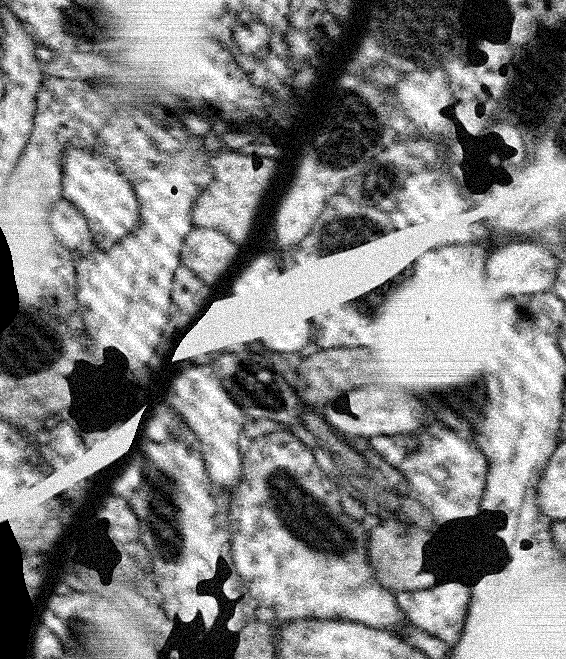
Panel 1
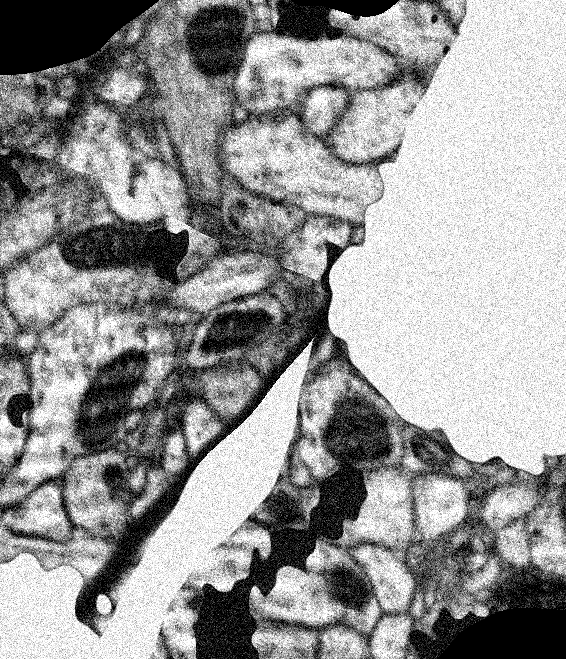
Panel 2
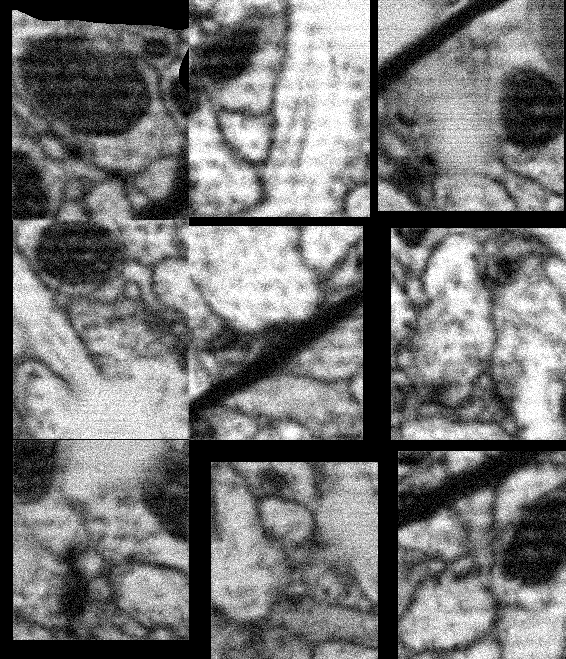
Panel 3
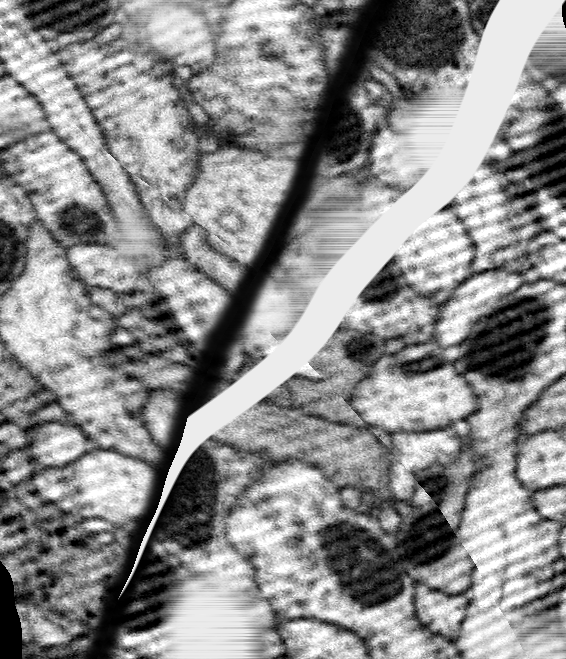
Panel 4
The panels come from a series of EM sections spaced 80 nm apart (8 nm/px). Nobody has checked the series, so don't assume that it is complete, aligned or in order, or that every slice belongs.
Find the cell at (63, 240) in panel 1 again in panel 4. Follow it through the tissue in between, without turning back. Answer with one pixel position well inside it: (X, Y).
(98, 265)

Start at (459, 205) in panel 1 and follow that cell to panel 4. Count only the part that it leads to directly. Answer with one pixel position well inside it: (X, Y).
(392, 161)

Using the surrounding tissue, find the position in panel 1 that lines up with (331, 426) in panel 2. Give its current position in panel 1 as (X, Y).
(366, 311)

